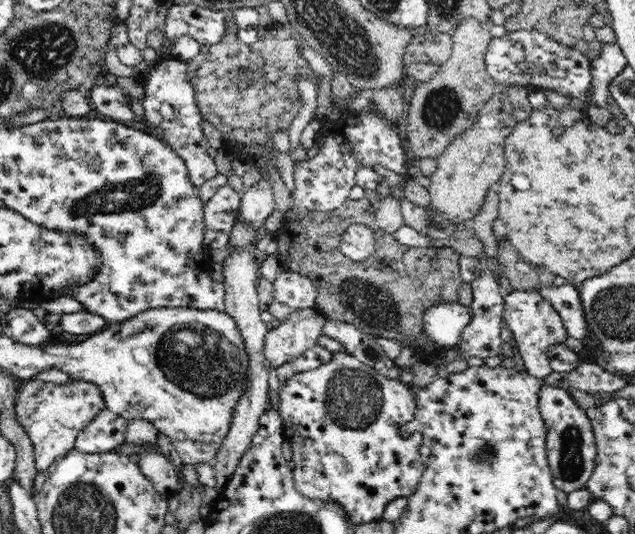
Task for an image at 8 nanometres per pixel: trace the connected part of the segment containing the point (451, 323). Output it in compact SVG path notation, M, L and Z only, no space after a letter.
M441 304L427 311L424 321L428 334L443 349L454 345L456 335L472 320L471 306Z

